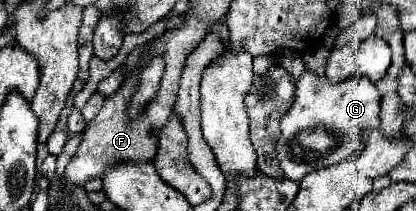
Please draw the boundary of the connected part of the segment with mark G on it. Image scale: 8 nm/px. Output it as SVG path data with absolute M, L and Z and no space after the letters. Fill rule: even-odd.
M306 70L296 82L294 104L280 122L282 134L276 144L280 168L286 178L300 182L308 172L358 156L368 142L370 130L380 128L380 124L380 93L368 76L356 74L344 82L330 84L326 76L316 76ZM324 132L332 138L332 142L324 144L324 152L318 152L312 148L310 136Z

